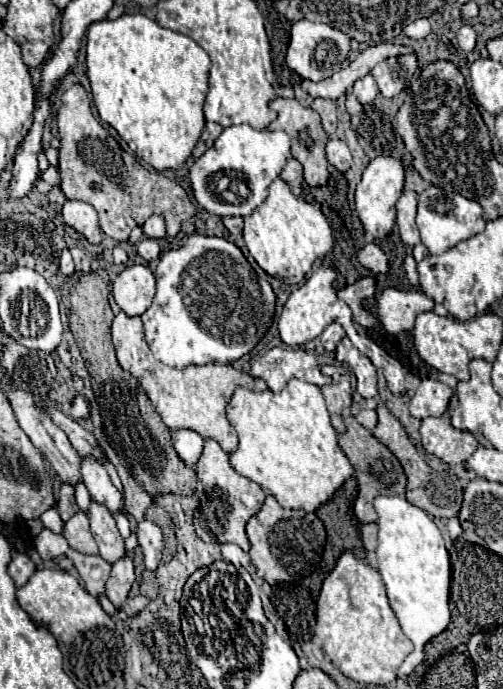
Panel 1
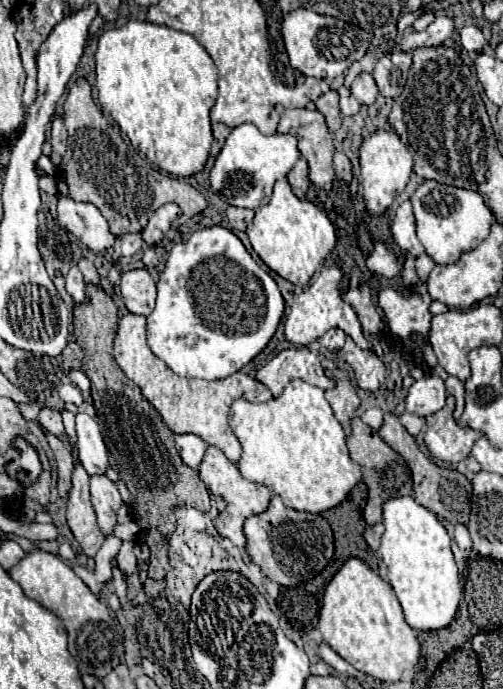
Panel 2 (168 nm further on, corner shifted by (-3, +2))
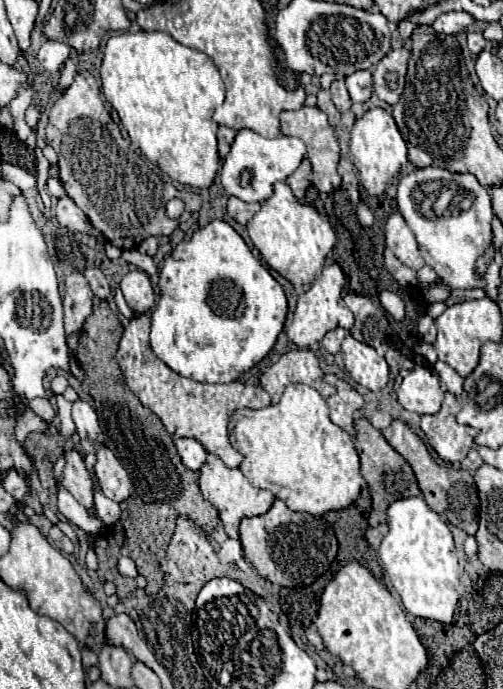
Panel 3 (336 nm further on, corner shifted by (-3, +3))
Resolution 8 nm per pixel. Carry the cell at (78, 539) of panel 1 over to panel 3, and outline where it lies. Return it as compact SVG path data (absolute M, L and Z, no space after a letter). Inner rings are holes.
M65 450L65 468L61 476L61 486L69 490L79 504L87 510L93 506L93 482L83 464L83 456L77 450Z

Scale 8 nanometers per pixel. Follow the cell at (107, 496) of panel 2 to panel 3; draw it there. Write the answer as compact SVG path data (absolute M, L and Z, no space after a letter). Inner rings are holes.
M101 446L97 450L95 472L97 472L97 480L101 484L101 490L107 498L111 498L115 502L129 498L131 486L133 486L131 478L127 474L127 470L121 466L121 462L117 460L117 456L107 446Z

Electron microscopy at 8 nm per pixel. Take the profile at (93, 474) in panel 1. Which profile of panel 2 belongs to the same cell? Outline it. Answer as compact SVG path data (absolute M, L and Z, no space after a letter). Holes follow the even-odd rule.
M77 413L77 445L81 449L81 465L89 475L105 475L109 469L107 447L99 425L85 413Z

